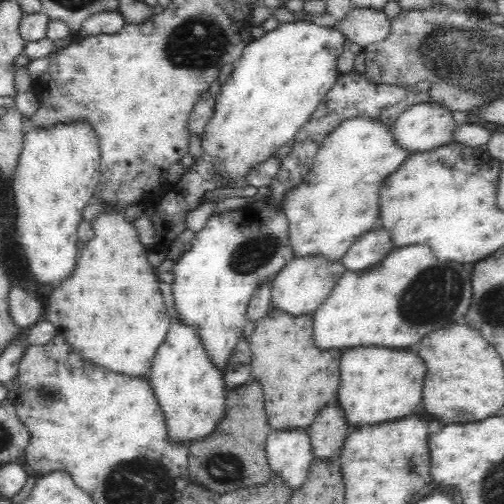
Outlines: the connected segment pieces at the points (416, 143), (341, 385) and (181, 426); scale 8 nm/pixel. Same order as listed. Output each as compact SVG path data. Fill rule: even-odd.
M410 105L388 126L394 145L409 155L424 154L450 143L455 123L452 113L436 105Z
M410 348L346 349L339 356L339 381L334 405L341 410L344 422L350 428L384 426L398 422L418 412L422 402L424 366Z
M152 267L153 275L158 281L163 301L168 305L167 314L170 316L170 330L166 336L166 340L162 342L162 346L158 348L156 357L153 359L152 368L150 369L150 378L147 382L152 389L152 394L155 396L155 401L158 403L161 410L163 421L166 427L167 444L173 448L188 449L198 442L206 441L210 438L220 422L224 414L224 403L226 397L226 389L224 388L222 372L218 372L206 359L206 354L199 345L199 340L193 333L193 330L187 329L185 326L180 326L175 319L173 308L169 306L171 302L171 286L168 282L158 279L158 267Z

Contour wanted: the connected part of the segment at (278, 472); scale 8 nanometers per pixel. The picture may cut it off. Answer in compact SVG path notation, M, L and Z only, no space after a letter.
M305 432L268 434L265 448L270 470L291 493L302 488L313 463L312 449Z

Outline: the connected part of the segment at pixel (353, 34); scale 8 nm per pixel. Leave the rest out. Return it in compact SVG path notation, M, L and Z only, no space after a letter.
M356 7L345 16L339 30L346 39L359 44L363 49L389 33L391 21L383 9Z

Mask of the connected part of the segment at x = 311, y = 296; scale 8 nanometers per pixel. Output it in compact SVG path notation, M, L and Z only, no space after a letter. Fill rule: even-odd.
M293 258L272 278L270 309L292 318L305 317L306 314L312 316L330 294L335 282L338 282L344 271L340 262L328 264L321 258Z

